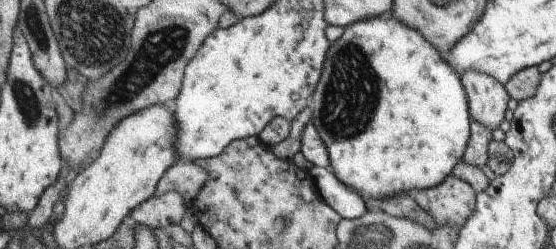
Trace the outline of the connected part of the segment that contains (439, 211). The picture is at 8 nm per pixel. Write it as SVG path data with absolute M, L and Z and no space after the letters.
M454 175L441 187L413 191L412 195L438 226L452 226L458 230L466 226L470 216L474 216L478 204L476 190Z

